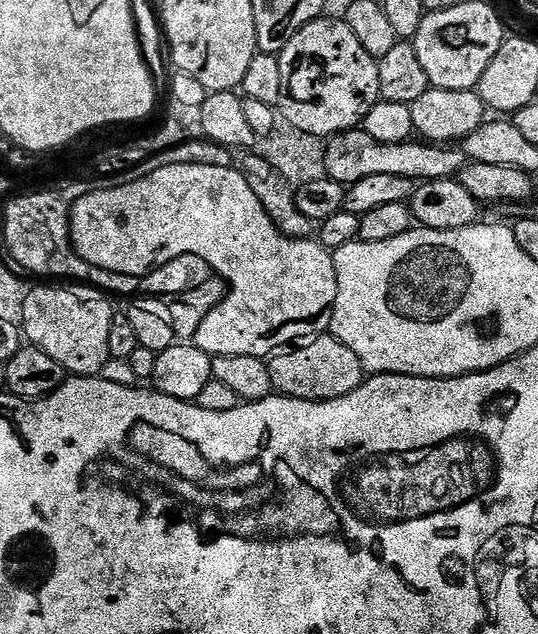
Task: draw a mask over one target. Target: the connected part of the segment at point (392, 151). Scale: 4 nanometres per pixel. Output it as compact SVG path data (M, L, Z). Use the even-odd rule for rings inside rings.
M362 130L342 132L338 136L331 137L324 149L324 171L327 179L345 186L362 182L362 178L370 178L370 174L398 174L414 182L450 180L459 177L465 163L465 155L456 146L441 146L431 142L406 144L374 142L374 138L370 138L370 134Z

